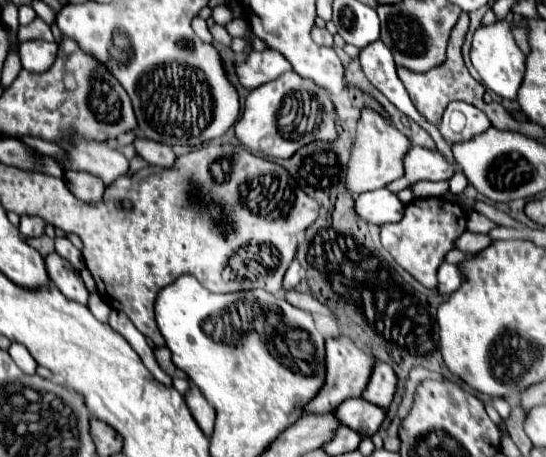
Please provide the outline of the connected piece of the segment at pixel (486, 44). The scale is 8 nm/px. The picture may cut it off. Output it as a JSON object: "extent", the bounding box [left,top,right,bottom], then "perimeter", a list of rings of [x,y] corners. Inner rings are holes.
{"extent":[470,19,526,101],"perimeter":[[[504,19],[500,23],[492,23],[490,27],[478,27],[476,33],[474,33],[470,57],[472,57],[474,69],[480,73],[484,85],[490,91],[494,91],[502,99],[516,101],[516,93],[518,93],[518,89],[522,85],[522,79],[524,79],[524,61],[526,61],[526,57],[512,39],[510,19]]]}

